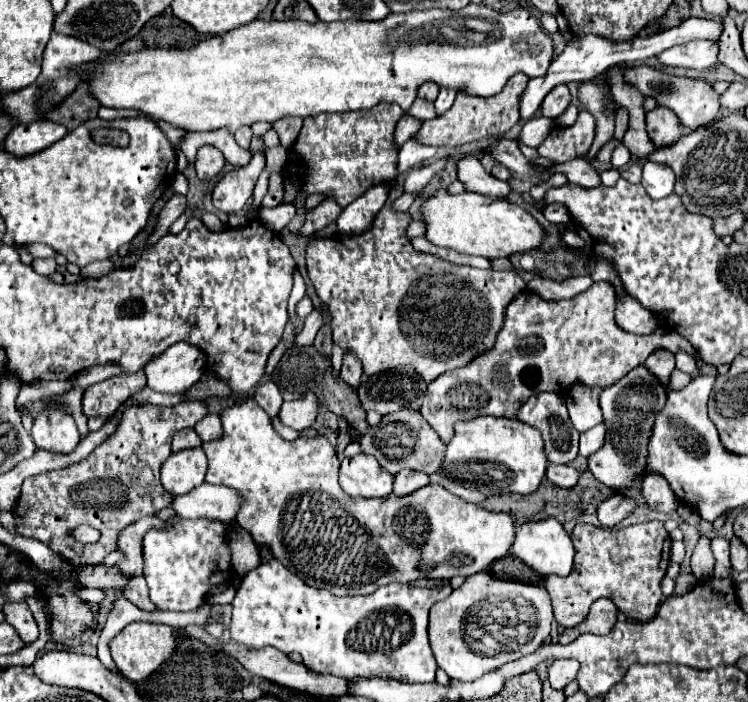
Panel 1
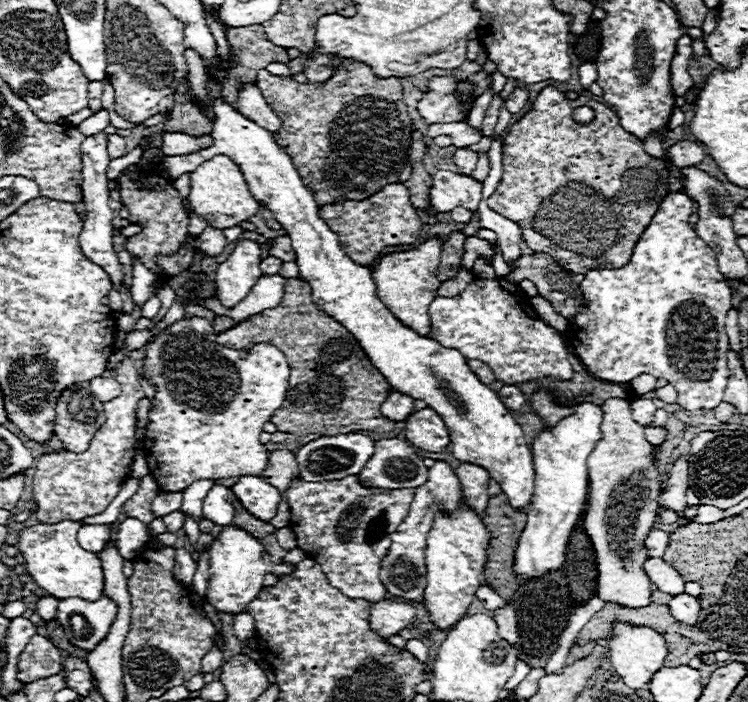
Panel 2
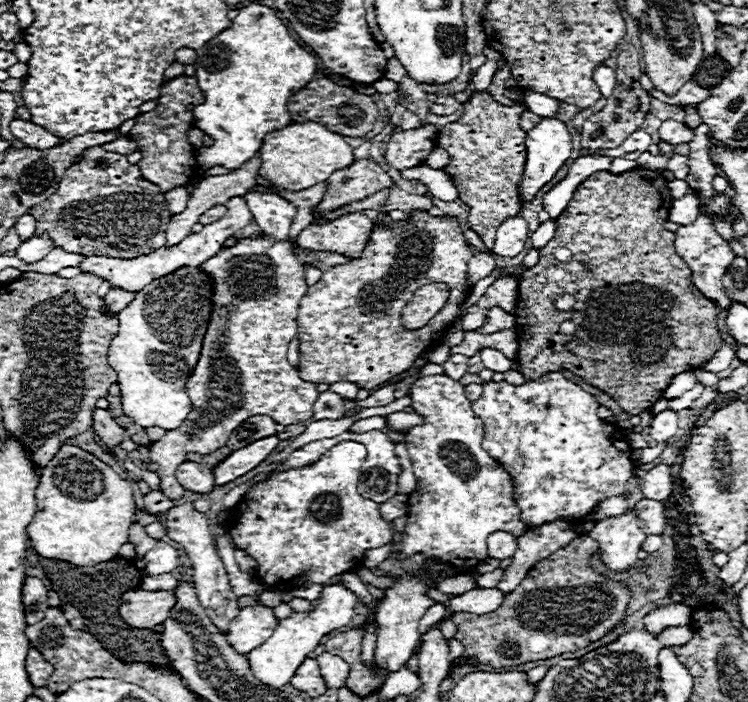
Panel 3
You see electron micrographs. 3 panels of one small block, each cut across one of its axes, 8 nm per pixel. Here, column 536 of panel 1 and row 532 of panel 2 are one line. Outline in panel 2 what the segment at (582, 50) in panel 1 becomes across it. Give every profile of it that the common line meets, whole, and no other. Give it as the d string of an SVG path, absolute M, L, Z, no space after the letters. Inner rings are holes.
M88 524L88 526L80 526L80 530L78 530L80 546L84 546L96 554L104 548L104 544L110 538L112 538L112 532L106 524Z

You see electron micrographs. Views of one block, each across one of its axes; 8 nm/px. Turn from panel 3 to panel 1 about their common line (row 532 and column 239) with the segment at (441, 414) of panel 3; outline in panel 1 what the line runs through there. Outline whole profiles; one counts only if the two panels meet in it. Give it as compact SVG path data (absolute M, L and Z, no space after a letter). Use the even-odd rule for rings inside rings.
M252 396L246 402L234 404L222 412L224 436L214 442L204 442L202 448L208 456L206 482L224 484L236 488L244 496L244 504L236 516L236 522L250 530L254 542L268 544L274 558L278 558L290 572L296 572L308 586L328 588L336 596L348 594L370 594L376 588L398 582L398 548L422 548L412 550L412 566L408 566L406 582L418 578L454 578L472 576L486 570L494 560L508 554L516 526L510 514L482 510L476 504L464 502L462 498L450 494L438 484L426 484L408 496L386 496L386 498L352 498L344 494L338 484L338 456L336 450L324 436L304 438L286 442L272 428L270 416L256 404Z

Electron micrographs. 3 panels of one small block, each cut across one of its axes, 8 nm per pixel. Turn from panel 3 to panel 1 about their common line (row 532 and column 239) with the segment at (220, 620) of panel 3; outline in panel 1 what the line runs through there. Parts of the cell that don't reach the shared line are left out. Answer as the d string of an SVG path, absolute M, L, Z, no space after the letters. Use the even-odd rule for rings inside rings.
M254 150L248 166L230 170L216 184L216 188L212 192L214 206L226 214L234 214L234 212L240 212L242 208L246 208L262 168L264 168L264 152Z

